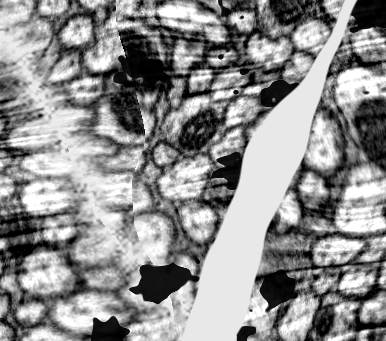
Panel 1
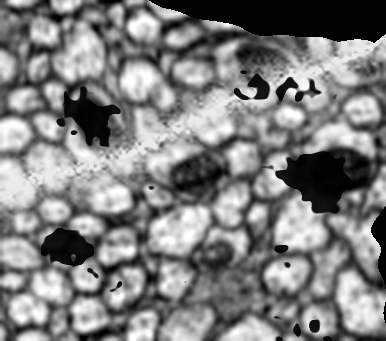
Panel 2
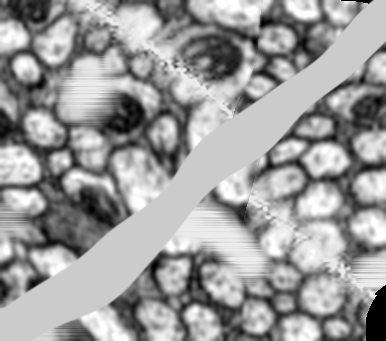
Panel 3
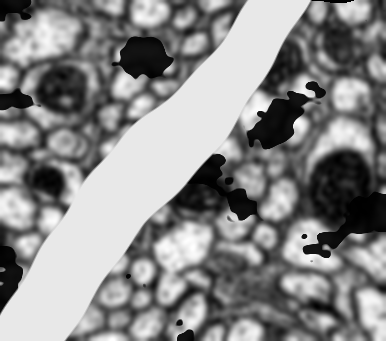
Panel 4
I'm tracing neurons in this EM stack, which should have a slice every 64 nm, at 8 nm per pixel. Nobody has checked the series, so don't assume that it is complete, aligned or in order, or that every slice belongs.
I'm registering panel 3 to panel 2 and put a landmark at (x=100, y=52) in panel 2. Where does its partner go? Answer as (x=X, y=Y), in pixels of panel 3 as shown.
(x=192, y=2)

